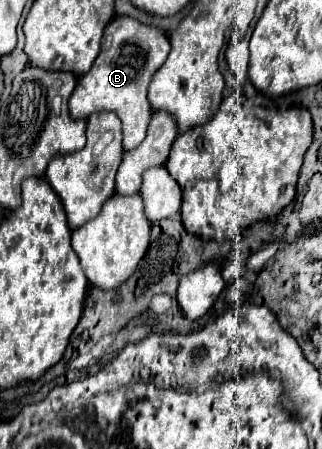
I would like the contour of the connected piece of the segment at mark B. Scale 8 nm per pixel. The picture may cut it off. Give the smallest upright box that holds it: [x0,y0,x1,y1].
[70,16,170,148]

